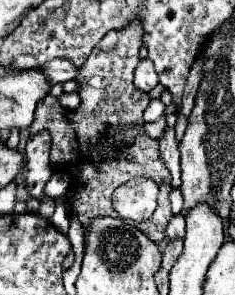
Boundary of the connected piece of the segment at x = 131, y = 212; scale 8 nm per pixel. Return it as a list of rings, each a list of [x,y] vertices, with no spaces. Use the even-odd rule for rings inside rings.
[[[133,178],[125,188],[117,188],[117,212],[135,222],[151,218],[157,208],[159,182],[153,178]]]

